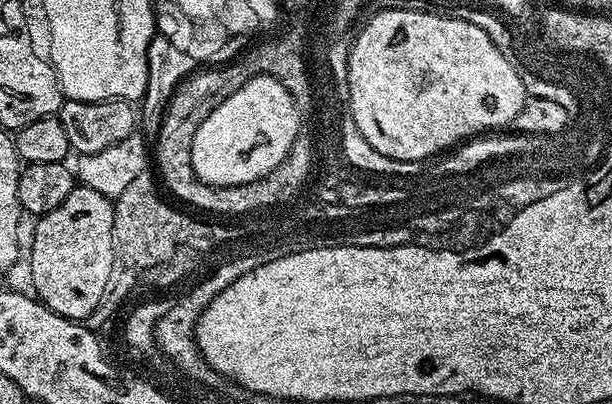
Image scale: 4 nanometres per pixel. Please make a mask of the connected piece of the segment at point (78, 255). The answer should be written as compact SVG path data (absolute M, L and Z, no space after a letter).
M76 186L56 210L37 217L34 241L30 244L30 280L37 299L58 316L86 322L98 312L94 302L110 268L110 208L113 205L111 197Z

